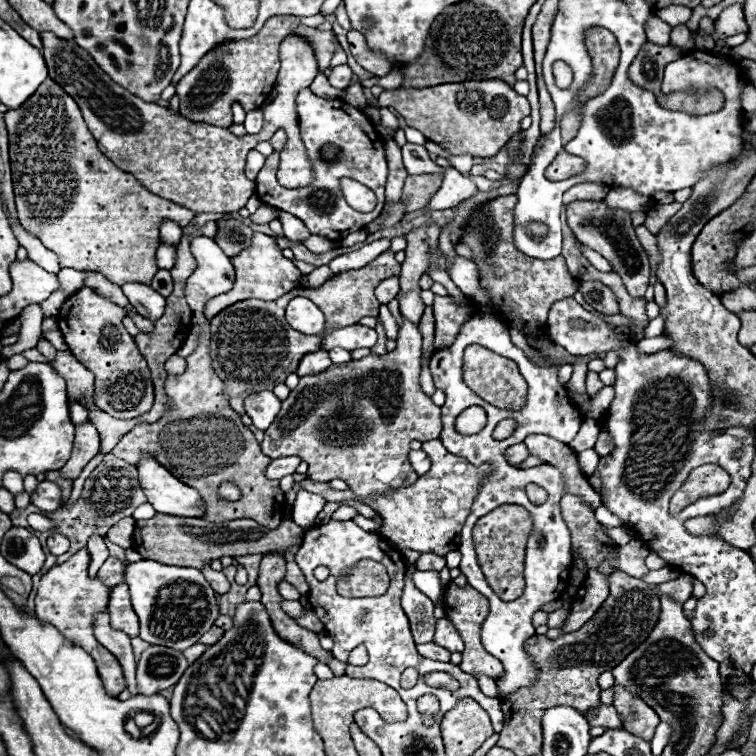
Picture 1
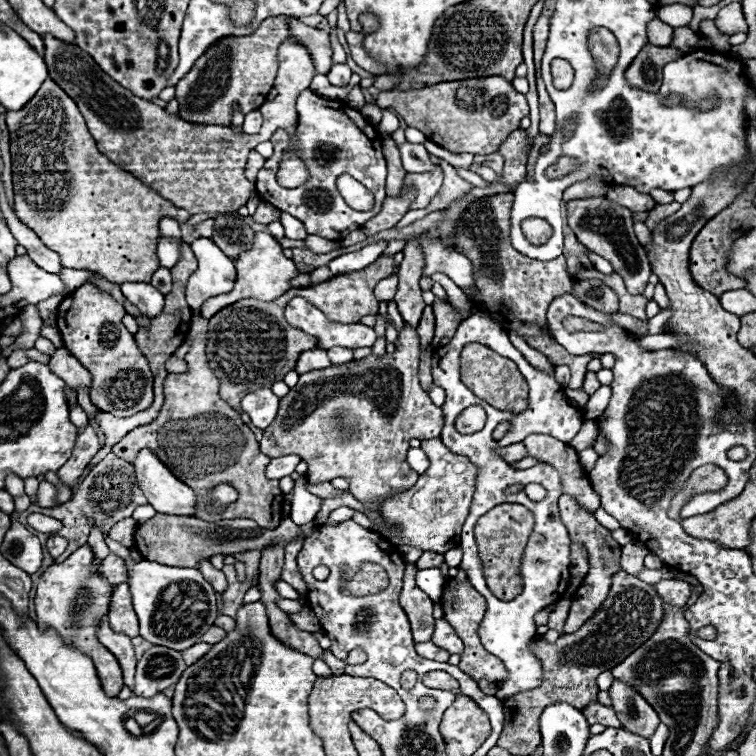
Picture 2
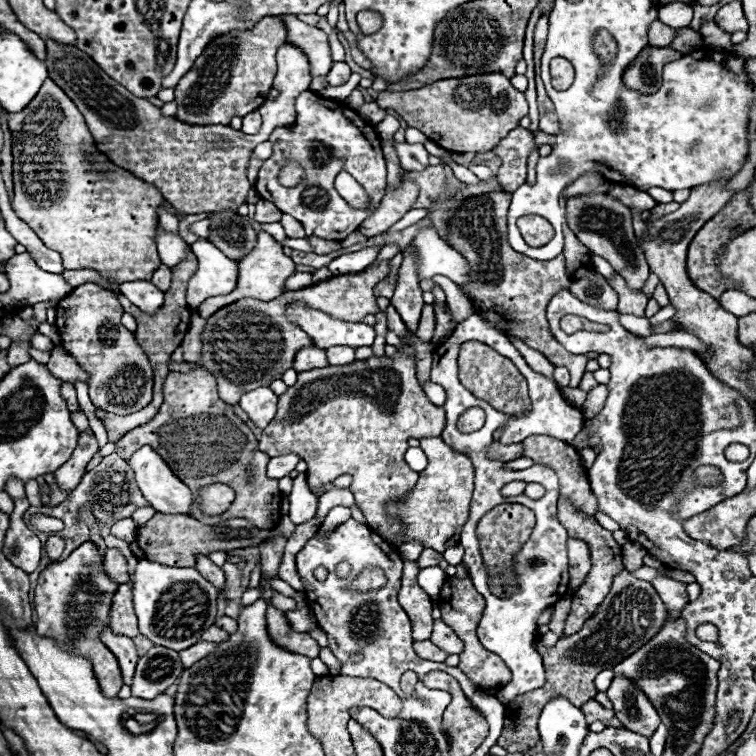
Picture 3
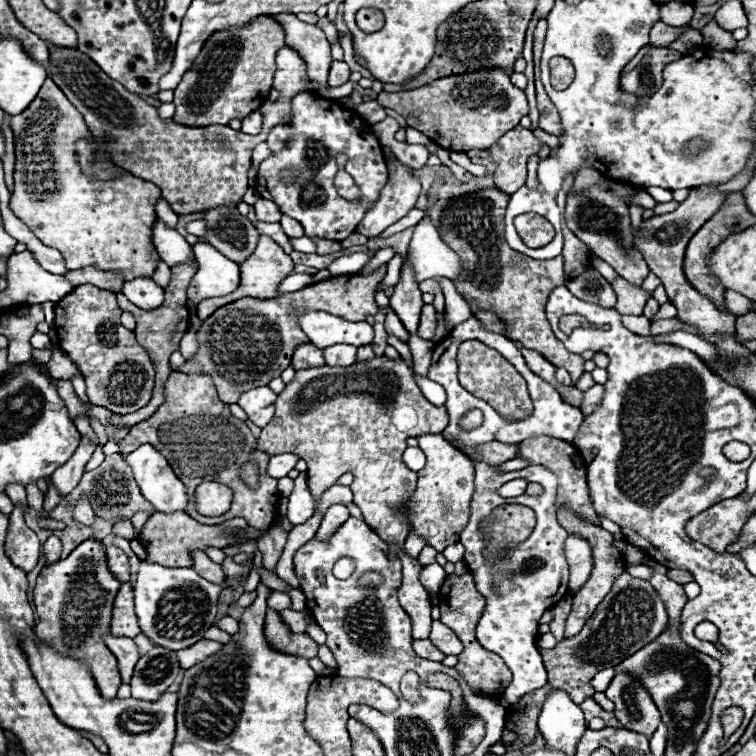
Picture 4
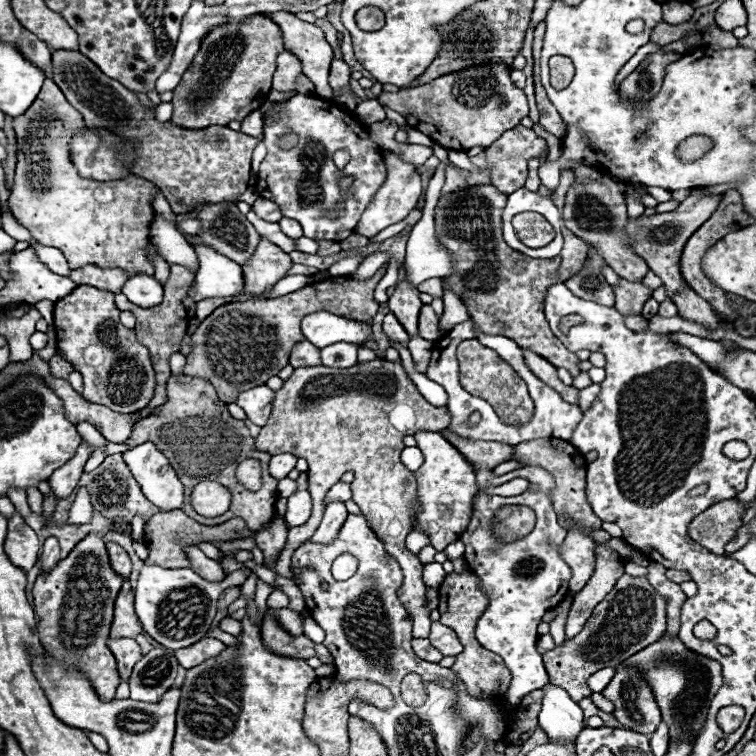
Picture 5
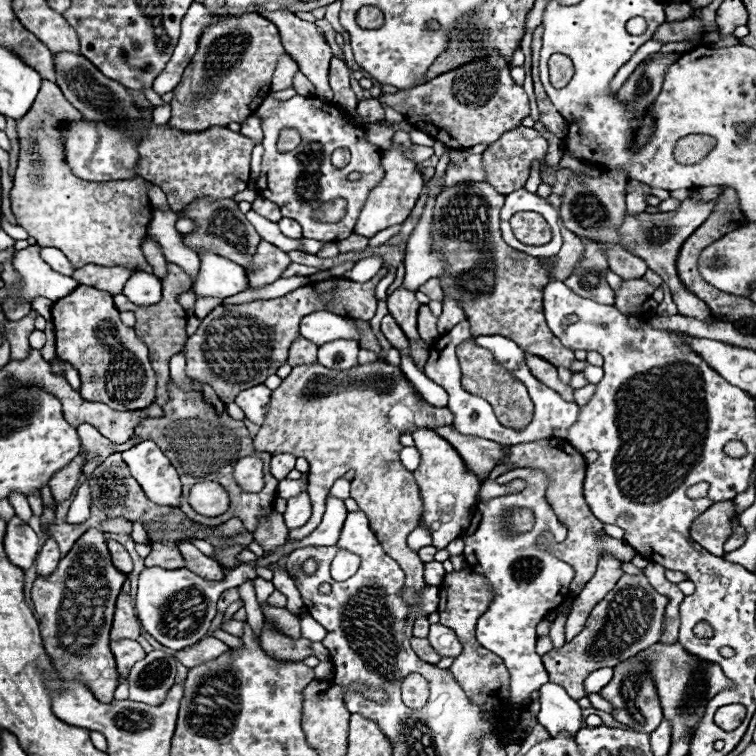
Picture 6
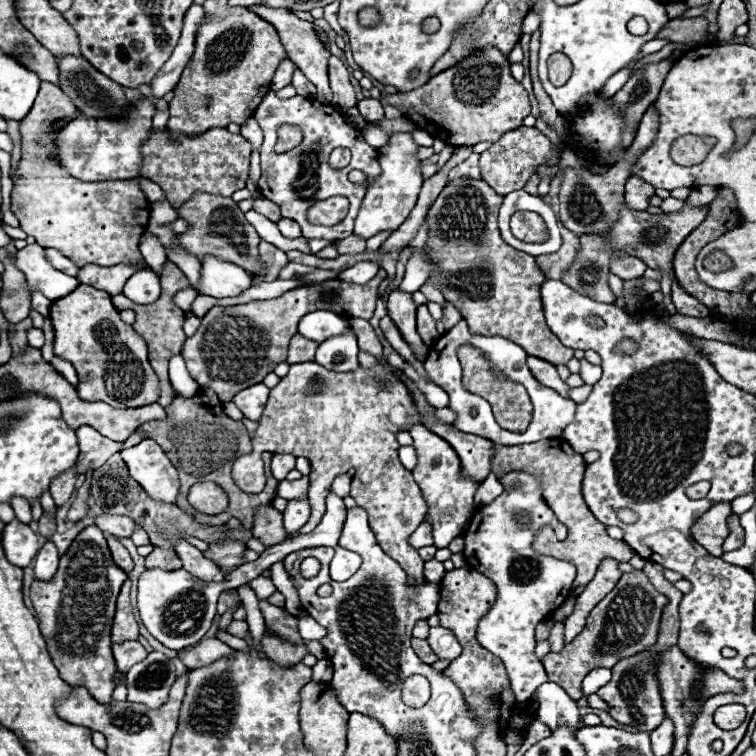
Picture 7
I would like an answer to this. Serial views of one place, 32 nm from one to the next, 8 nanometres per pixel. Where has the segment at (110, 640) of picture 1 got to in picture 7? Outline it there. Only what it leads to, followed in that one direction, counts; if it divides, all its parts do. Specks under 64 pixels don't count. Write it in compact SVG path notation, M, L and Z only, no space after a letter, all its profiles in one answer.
M126 640L122 644L112 644L112 652L114 652L114 658L116 658L118 670L122 674L126 674L136 662L140 662L140 660L144 660L148 656L148 652L136 640L132 640L132 642Z

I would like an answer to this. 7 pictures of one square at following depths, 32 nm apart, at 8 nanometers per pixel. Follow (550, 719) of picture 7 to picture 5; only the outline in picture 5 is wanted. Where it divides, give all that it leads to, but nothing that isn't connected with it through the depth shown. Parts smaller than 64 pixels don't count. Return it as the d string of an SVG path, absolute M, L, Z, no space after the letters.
M546 684L538 726L546 732L548 740L556 744L574 744L578 732L584 728L582 708L562 688Z

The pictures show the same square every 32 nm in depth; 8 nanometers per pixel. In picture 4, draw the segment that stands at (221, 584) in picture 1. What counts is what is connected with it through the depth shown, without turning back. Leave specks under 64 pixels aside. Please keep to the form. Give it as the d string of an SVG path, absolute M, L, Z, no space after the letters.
M192 552L192 558L194 558L194 566L192 566L192 568L194 568L202 578L206 578L206 580L210 580L210 582L214 582L214 584L222 584L222 582L224 582L222 566L214 564L204 552Z

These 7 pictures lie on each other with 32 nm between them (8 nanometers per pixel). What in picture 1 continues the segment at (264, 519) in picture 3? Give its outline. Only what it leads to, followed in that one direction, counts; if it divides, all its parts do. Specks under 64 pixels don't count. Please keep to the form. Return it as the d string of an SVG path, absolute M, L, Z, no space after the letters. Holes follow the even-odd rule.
M208 326L202 328L200 346L188 358L188 368L180 376L166 378L166 394L174 410L166 412L154 424L136 424L126 432L114 446L114 454L122 456L128 464L138 464L142 454L154 456L158 464L166 466L178 480L196 488L204 500L210 504L210 518L214 522L250 516L264 528L278 528L284 518L284 492L278 480L266 478L266 468L270 458L260 452L260 444L254 434L242 426L240 414L234 412L224 394L224 382L212 368L210 358L210 332ZM232 480L242 490L242 502L224 502L218 498L218 486Z

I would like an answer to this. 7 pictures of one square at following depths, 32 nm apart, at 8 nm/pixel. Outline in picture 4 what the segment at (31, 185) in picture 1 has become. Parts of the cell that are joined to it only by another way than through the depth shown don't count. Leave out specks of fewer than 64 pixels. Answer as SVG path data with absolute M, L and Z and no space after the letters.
M48 78L38 96L22 114L10 118L14 132L14 190L10 198L10 208L14 214L28 224L28 228L42 240L42 244L62 252L66 268L78 270L84 266L94 266L102 270L120 270L122 280L152 278L158 266L158 252L152 244L152 226L156 224L156 204L160 200L160 190L142 178L132 176L122 170L114 180L98 180L96 176L86 176L80 170L74 144L80 138L90 138L82 114L66 100L64 92Z

